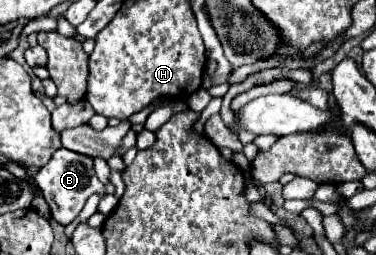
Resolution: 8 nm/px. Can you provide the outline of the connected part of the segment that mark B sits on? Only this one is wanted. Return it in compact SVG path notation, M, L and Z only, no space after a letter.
M65 147L57 149L53 153L53 157L49 159L49 163L43 165L33 175L33 181L43 191L43 197L47 201L49 209L51 209L51 215L53 215L53 219L59 225L69 225L79 215L79 211L83 209L87 197L91 197L93 193L97 193L99 197L105 197L105 185L95 175L93 159L89 159L85 155L79 155L79 153L73 153L73 151L65 149Z

